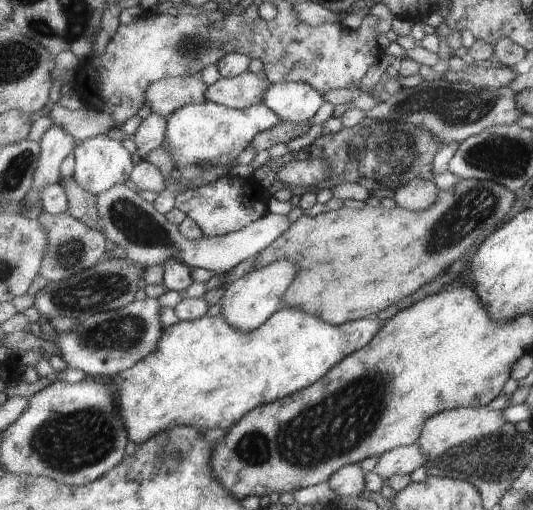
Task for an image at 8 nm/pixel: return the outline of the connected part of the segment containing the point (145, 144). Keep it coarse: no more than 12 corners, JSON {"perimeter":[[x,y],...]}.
{"perimeter":[[151,113],[134,134],[135,164],[165,143],[169,118]]}

